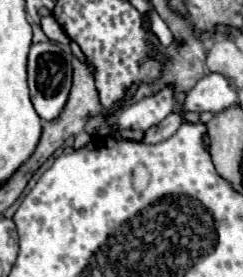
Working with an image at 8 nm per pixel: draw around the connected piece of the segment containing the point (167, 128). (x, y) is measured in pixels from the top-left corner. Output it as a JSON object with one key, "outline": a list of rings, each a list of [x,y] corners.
{"outline":[[[173,112],[173,114],[167,116],[159,126],[149,128],[143,142],[147,142],[147,144],[157,144],[157,142],[167,140],[169,136],[173,136],[173,134],[177,132],[177,128],[181,126],[181,122],[183,122],[183,116],[181,116],[179,112]]]}

